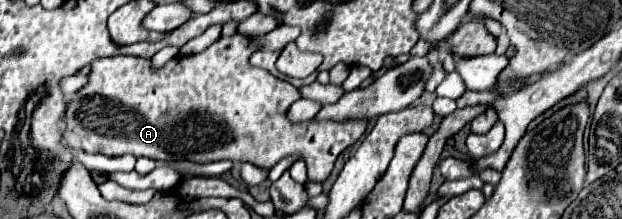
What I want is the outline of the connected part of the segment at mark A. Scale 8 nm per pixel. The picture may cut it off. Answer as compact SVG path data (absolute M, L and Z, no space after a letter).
M240 33L232 35L232 37L220 37L218 41L214 41L206 51L198 53L198 55L190 55L190 57L174 57L170 59L162 69L154 71L150 67L150 59L142 59L142 57L132 57L132 55L114 55L114 57L98 57L96 61L92 61L90 65L90 73L88 73L88 83L78 91L80 99L72 99L66 105L64 111L64 123L66 123L66 131L74 131L76 135L80 135L80 145L86 153L102 153L102 155L136 155L136 157L150 157L150 159L162 159L162 161L178 161L178 159L188 159L188 161L196 161L196 163L210 163L210 161L220 161L220 159L230 159L230 161L250 161L254 165L260 167L272 167L276 165L280 159L284 159L286 155L300 155L308 167L307 182L324 182L324 179L330 175L336 157L346 149L352 147L360 135L366 129L366 121L342 121L342 123L332 123L332 121L324 121L324 123L316 123L316 121L304 121L304 123L290 123L286 119L286 111L288 107L300 99L300 93L294 85L290 85L284 79L274 77L272 73L268 73L266 69L260 67L252 67L248 63L248 57L254 53L252 47L248 47L248 39L242 37Z

